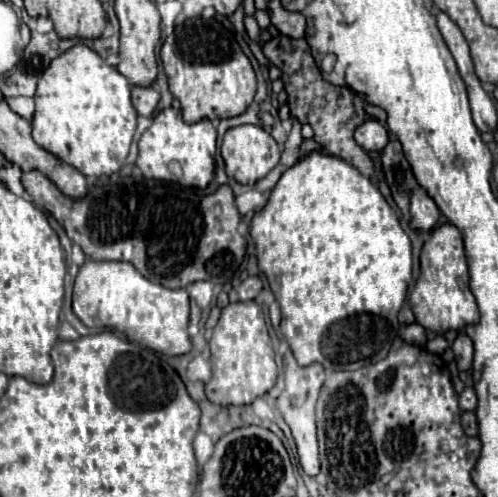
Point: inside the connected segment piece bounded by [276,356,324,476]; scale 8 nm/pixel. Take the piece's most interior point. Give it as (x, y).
(296, 403)

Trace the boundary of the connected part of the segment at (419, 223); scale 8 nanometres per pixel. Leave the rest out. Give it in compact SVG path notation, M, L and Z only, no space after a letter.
M390 140L386 144L386 148L380 154L380 164L382 164L384 176L386 176L386 184L388 184L390 192L392 192L392 198L394 198L396 206L400 208L400 212L402 212L404 220L408 222L408 226L412 230L426 230L426 232L430 232L436 226L438 218L440 218L440 210L436 208L436 204L432 202L432 198L424 192L424 188L418 184L418 180L414 178L412 168L410 168L408 160L404 158L398 140Z

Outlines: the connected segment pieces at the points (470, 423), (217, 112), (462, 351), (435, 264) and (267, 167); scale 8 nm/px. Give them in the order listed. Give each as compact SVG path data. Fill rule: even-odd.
M464 412L462 414L462 428L468 436L478 436L478 422L474 412Z
M194 18L174 28L164 40L160 60L168 76L170 92L180 100L182 116L188 124L200 120L234 118L246 112L256 94L256 74L246 54L240 50L234 32L220 20Z
M460 332L458 338L452 344L452 352L456 358L456 366L460 372L468 372L472 368L472 356L474 356L474 348L472 348L472 340Z
M444 224L430 232L430 238L420 252L420 276L410 294L410 304L416 322L436 334L462 330L480 320L478 306L468 286L468 264L464 256L462 234L456 226Z
M242 124L236 128L230 128L224 134L222 146L220 146L220 154L224 158L226 164L226 174L230 178L234 178L240 184L254 184L260 178L264 178L280 160L280 150L276 140L260 126L254 124Z

